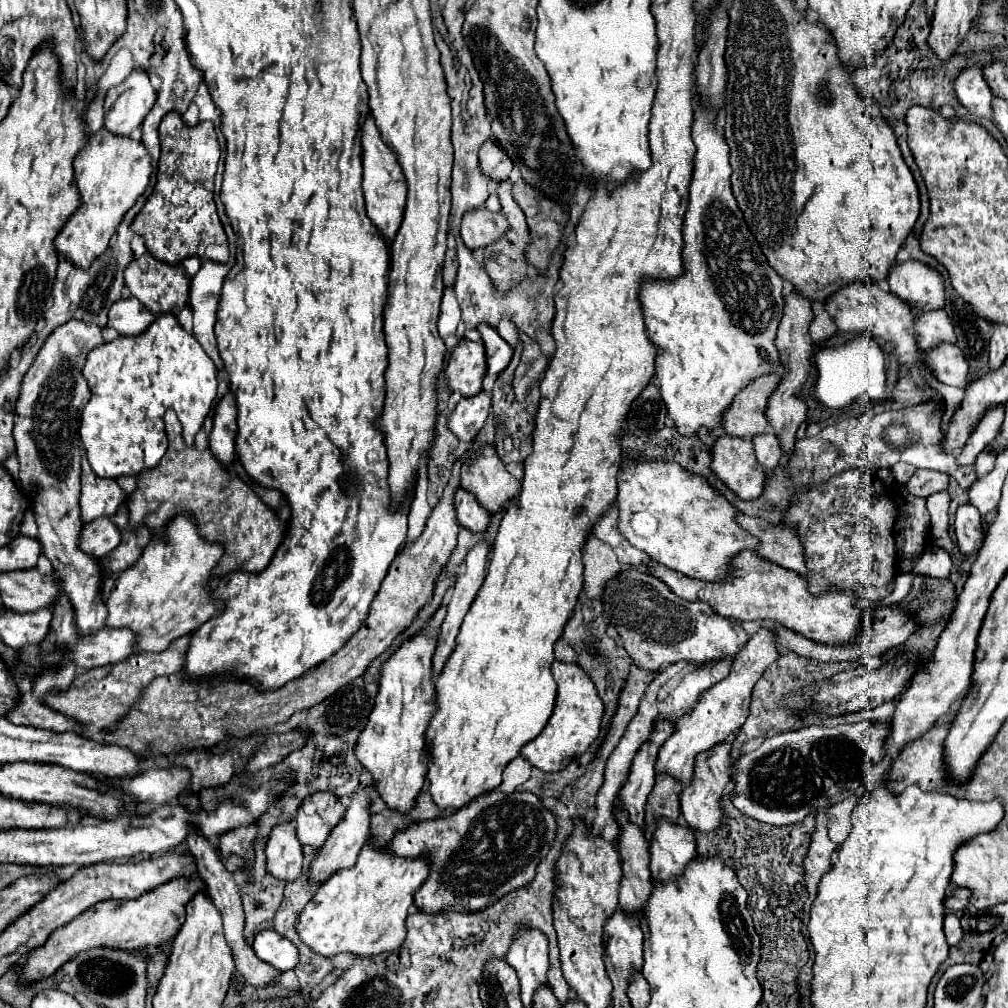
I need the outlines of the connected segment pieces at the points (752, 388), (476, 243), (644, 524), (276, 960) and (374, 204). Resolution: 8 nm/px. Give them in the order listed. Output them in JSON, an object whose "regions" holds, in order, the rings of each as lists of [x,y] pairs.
{"regions":[[[[764,374],[760,378],[750,380],[750,384],[736,394],[732,404],[722,414],[722,428],[728,436],[752,438],[756,434],[766,432],[764,404],[772,388],[776,388],[778,376]]],[[[474,208],[468,210],[468,214],[464,214],[462,218],[462,226],[460,226],[460,236],[464,240],[464,244],[474,250],[474,248],[482,248],[488,246],[490,242],[496,242],[496,238],[500,238],[500,234],[504,234],[504,230],[508,230],[508,222],[502,214],[490,212],[488,208]]],[[[628,458],[620,466],[618,474],[618,496],[614,506],[618,508],[618,524],[616,528],[620,534],[638,550],[646,552],[652,560],[696,580],[710,580],[726,578],[728,576],[728,558],[740,550],[754,550],[756,538],[742,530],[734,516],[736,508],[704,482],[704,478],[686,472],[676,462],[664,460],[634,460]]],[[[260,930],[254,936],[254,954],[262,960],[272,964],[278,970],[292,970],[298,964],[298,950],[288,938],[276,934],[276,930]]],[[[372,116],[366,118],[364,128],[362,128],[362,148],[364,148],[364,152],[362,152],[362,162],[364,162],[362,190],[364,190],[364,198],[366,198],[366,212],[368,212],[368,218],[374,222],[374,226],[380,230],[380,234],[392,242],[400,228],[400,222],[402,222],[408,186],[406,186],[406,178],[402,174],[396,154],[380,138],[380,132],[378,132]]]]}

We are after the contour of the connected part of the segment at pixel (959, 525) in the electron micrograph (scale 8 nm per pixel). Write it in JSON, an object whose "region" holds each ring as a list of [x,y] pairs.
{"region":[[[972,504],[958,506],[954,530],[956,530],[958,546],[964,554],[974,554],[982,546],[982,540],[984,540],[982,516]]]}

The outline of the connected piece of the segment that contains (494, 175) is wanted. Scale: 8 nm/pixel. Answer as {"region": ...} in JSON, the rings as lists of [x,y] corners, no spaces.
{"region":[[[486,140],[478,152],[480,156],[480,168],[484,174],[490,176],[490,180],[500,182],[504,178],[508,178],[510,170],[512,170],[512,160],[508,158],[508,154],[504,154],[504,150],[500,150],[498,142]]]}

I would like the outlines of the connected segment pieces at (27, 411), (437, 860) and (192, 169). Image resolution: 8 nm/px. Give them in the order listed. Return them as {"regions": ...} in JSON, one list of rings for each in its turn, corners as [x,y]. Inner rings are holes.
{"regions":[[[[68,320],[58,326],[40,348],[34,364],[22,380],[20,398],[14,408],[14,440],[20,462],[20,482],[32,494],[32,510],[38,522],[38,540],[44,554],[60,578],[60,594],[52,604],[52,626],[44,648],[60,642],[76,642],[78,634],[100,630],[108,610],[100,598],[100,566],[78,546],[82,530],[80,520],[80,414],[88,402],[88,382],[82,376],[86,356],[92,348],[104,344],[102,328],[94,322]],[[72,602],[72,604],[70,604]],[[74,610],[76,618],[74,618]],[[78,628],[78,630],[76,630]]],[[[494,790],[450,816],[436,816],[440,816],[440,808],[434,806],[428,792],[418,796],[408,816],[388,810],[380,796],[370,800],[368,842],[372,846],[382,848],[388,844],[384,850],[400,858],[422,858],[428,852],[430,872],[414,896],[414,906],[426,914],[478,912],[510,890],[532,882],[536,866],[548,854],[556,832],[556,818],[530,792],[504,794]]],[[[170,112],[160,124],[160,144],[162,154],[158,162],[156,186],[144,208],[132,222],[132,230],[146,240],[148,252],[168,264],[180,264],[184,258],[198,256],[202,260],[228,262],[228,240],[222,228],[222,222],[216,214],[216,204],[212,198],[214,192],[214,174],[220,160],[220,146],[216,140],[216,130],[212,122],[200,122],[198,126],[186,126],[180,112]]]]}

